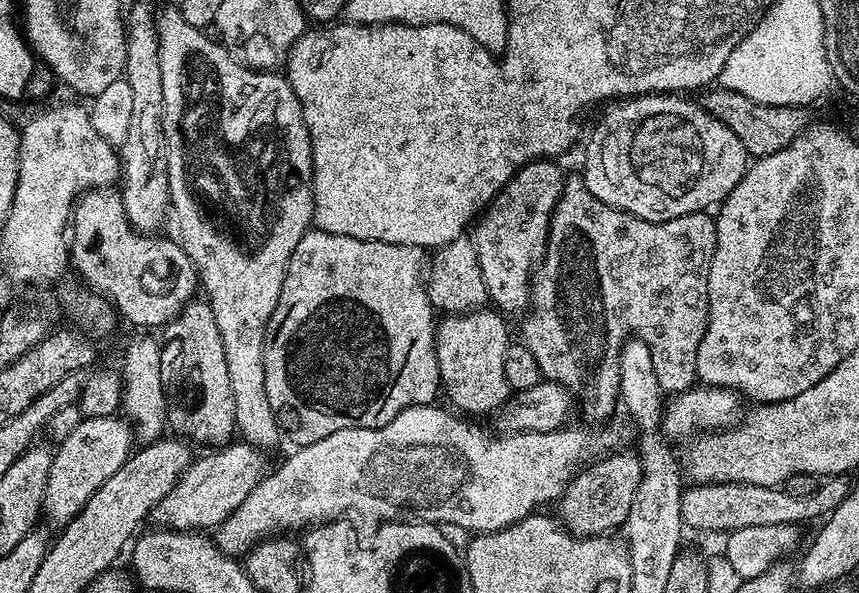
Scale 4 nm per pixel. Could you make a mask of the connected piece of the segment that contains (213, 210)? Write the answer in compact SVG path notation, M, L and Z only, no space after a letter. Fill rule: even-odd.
M172 6L163 13L162 11L158 16L158 23L156 25L158 34L160 35L160 61L162 62L162 102L164 103L164 145L168 151L168 195L170 197L170 208L174 213L176 212L176 228L180 231L178 235L178 243L186 250L186 254L190 258L190 262L196 267L196 279L199 287L202 289L203 295L206 297L209 306L214 310L214 322L218 322L218 334L222 334L222 347L226 350L226 366L230 373L230 387L234 394L234 414L236 415L236 427L239 435L243 437L249 444L253 444L254 447L261 450L269 450L276 443L279 442L280 436L282 440L282 429L278 421L276 421L276 415L274 410L270 406L270 398L266 398L266 370L264 369L264 338L268 335L268 323L270 318L274 314L274 310L278 306L280 301L280 295L282 294L282 282L284 281L284 271L286 266L290 262L290 254L294 254L294 246L298 246L305 234L310 231L310 225L312 224L312 147L310 146L310 134L308 133L308 127L306 122L302 118L302 106L300 100L294 94L292 87L288 85L287 79L283 75L275 76L277 73L272 70L257 70L254 68L247 68L246 65L240 64L236 59L227 52L223 44L215 44L210 42L209 38L206 38L206 34L203 30L190 26L190 22L186 22L186 18L182 18L179 7Z

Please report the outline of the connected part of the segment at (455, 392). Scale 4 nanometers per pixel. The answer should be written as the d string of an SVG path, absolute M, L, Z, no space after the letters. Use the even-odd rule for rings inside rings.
M488 311L448 314L436 326L436 357L442 392L448 395L447 403L464 414L495 413L503 409L510 399L506 369L502 366L510 343L508 328L504 325L505 317L499 311Z

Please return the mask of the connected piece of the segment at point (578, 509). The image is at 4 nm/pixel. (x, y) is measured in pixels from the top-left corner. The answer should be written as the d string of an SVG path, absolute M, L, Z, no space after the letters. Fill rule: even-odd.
M616 450L587 465L569 482L558 501L559 519L574 536L599 536L611 533L627 522L634 494L642 480L643 468L639 455Z

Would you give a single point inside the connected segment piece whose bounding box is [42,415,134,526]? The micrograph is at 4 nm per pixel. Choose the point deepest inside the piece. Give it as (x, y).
(100, 445)

